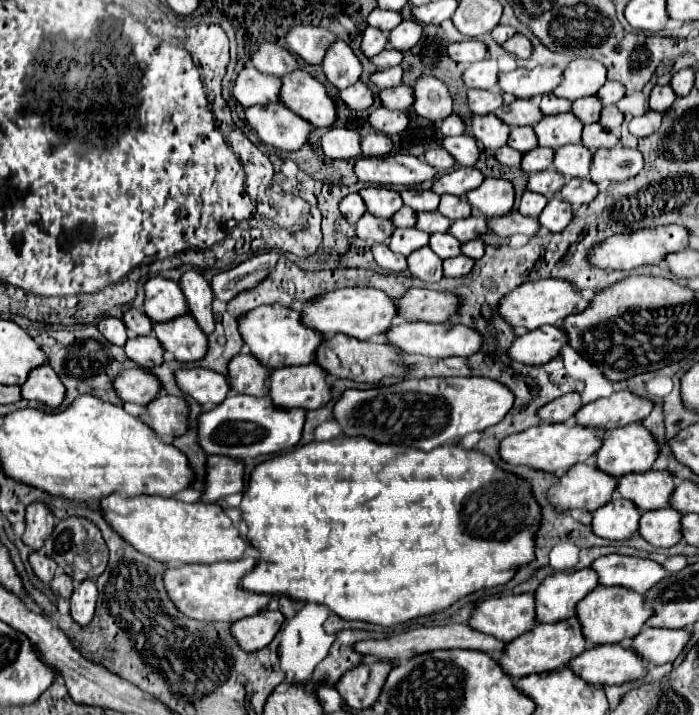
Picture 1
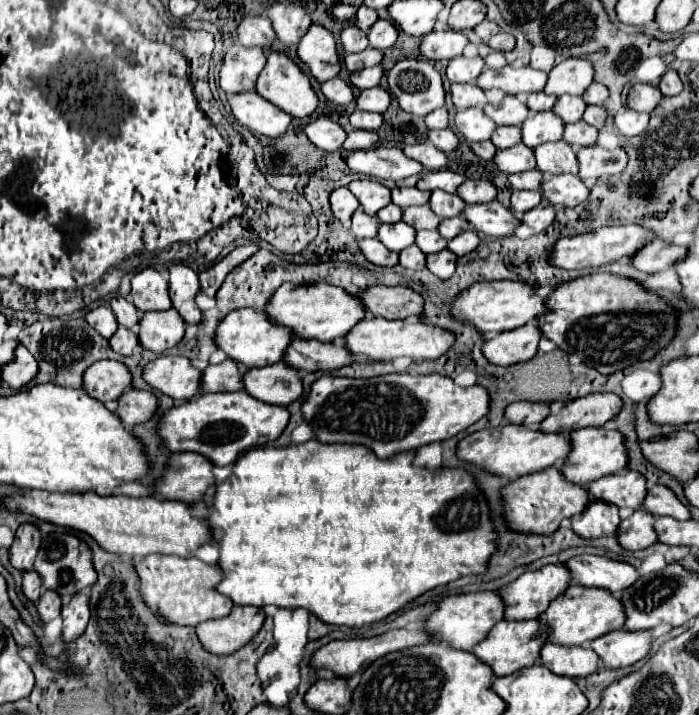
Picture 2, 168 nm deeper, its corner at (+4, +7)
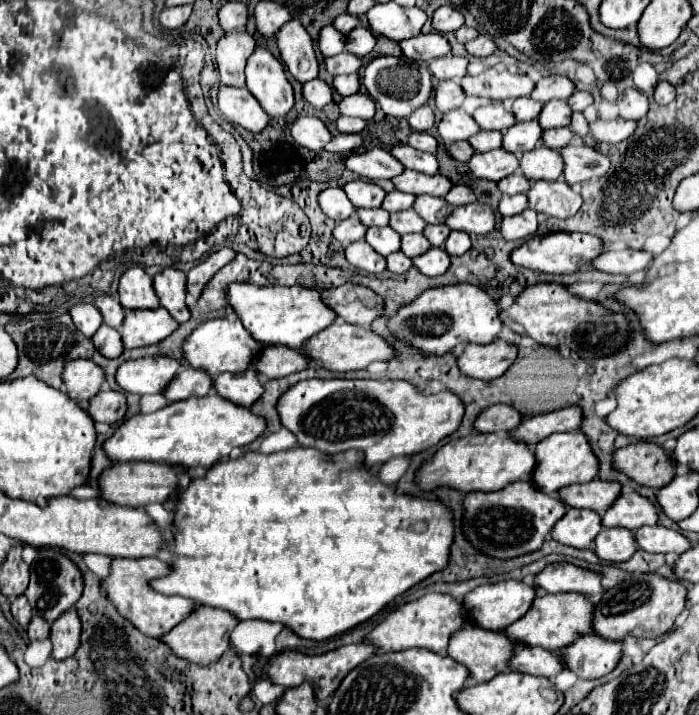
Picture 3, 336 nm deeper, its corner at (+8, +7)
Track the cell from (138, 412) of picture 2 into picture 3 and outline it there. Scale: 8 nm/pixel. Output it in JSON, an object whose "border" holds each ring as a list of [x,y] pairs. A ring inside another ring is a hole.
{"border":[[[114,390],[100,392],[100,396],[94,396],[90,402],[90,408],[88,408],[90,416],[96,422],[106,422],[106,424],[124,420],[126,410],[128,410],[126,396],[122,392],[114,392]]]}

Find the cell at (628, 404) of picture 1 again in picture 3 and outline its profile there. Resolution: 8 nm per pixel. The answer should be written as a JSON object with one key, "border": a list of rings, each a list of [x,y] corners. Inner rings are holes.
{"border":[[[566,406],[562,410],[554,410],[548,414],[538,414],[526,418],[514,432],[514,438],[526,442],[528,446],[538,444],[556,432],[572,432],[578,430],[584,422],[584,410],[580,406]]]}

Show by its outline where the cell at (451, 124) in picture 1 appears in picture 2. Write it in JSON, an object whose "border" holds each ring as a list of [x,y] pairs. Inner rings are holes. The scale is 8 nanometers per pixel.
{"border":[[[438,108],[438,110],[432,110],[426,118],[424,118],[428,130],[442,130],[448,126],[448,110],[446,108]]]}

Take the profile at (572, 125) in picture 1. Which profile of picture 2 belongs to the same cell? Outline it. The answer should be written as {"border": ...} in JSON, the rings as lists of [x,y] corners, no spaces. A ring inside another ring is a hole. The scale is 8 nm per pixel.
{"border":[[[538,112],[522,124],[522,144],[536,148],[544,142],[558,142],[564,132],[564,122],[554,112]]]}

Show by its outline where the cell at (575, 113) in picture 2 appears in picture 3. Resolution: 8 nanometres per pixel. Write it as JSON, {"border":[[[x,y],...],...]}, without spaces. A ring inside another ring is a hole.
{"border":[[[552,100],[548,102],[542,112],[540,112],[540,126],[544,130],[548,128],[560,128],[560,126],[568,126],[572,118],[572,110],[568,108],[566,100]]]}

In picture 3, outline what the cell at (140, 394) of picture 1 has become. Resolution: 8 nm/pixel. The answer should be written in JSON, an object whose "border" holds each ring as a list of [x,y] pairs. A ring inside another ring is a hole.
{"border":[[[72,360],[64,366],[62,380],[66,384],[66,392],[74,398],[82,408],[88,408],[90,398],[100,392],[102,382],[106,380],[104,370],[92,360]]]}

